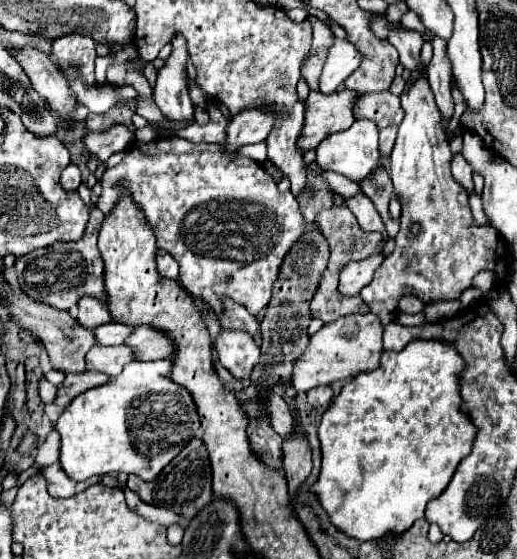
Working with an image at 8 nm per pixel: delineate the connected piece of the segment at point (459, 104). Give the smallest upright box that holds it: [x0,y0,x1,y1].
[448,84,466,129]

